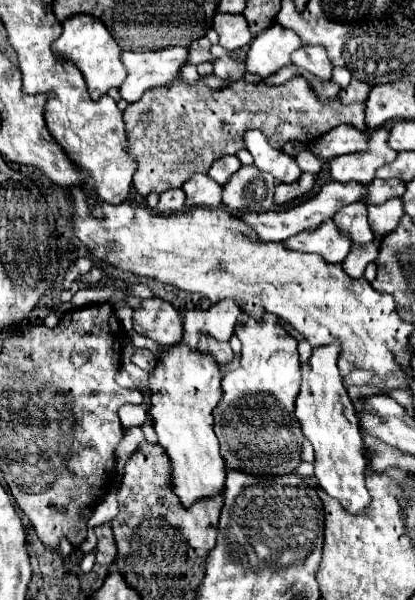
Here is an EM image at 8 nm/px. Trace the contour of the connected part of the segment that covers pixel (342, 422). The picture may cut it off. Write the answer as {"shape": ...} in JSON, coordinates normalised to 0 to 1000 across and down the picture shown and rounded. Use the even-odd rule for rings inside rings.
{"shape":[[[802,568],[783,578],[759,578],[740,605],[725,608],[725,652],[711,668],[711,695],[725,705],[735,728],[759,748],[759,795],[778,818],[817,838],[841,855],[870,855],[884,848],[894,828],[880,812],[880,762],[875,762],[875,728],[865,715],[860,685],[827,645],[812,598],[822,592],[822,572]]]}

